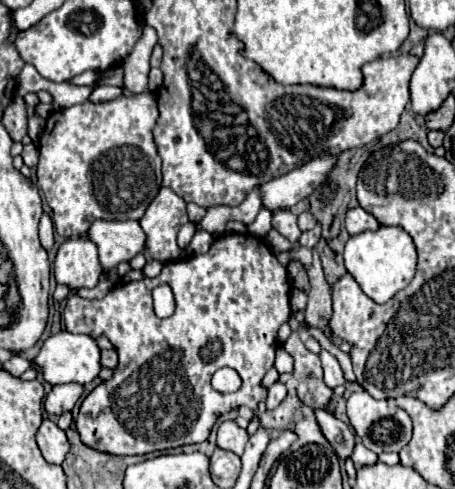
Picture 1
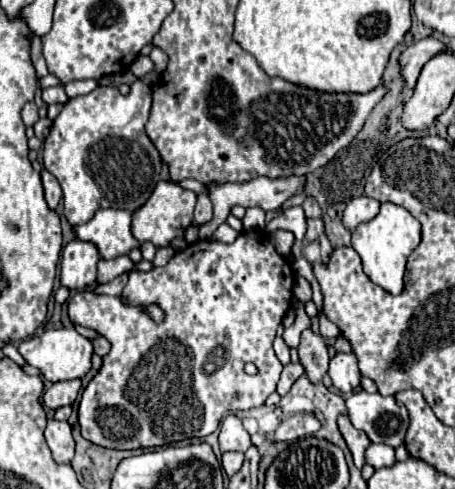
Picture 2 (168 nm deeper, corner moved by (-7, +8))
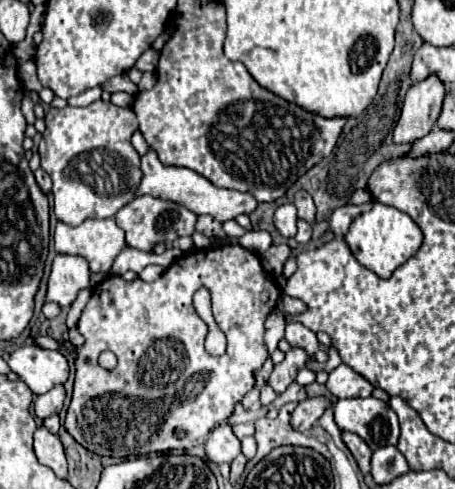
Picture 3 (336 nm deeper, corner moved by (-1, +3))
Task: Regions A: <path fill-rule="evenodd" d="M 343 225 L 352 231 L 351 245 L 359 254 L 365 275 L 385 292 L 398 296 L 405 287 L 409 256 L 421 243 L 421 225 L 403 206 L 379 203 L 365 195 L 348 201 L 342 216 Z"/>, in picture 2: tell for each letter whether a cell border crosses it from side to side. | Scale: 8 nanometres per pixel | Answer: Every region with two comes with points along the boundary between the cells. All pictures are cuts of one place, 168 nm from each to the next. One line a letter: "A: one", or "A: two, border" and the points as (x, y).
A: two, border (381, 204), (379, 211), (372, 218), (359, 223), (351, 230)

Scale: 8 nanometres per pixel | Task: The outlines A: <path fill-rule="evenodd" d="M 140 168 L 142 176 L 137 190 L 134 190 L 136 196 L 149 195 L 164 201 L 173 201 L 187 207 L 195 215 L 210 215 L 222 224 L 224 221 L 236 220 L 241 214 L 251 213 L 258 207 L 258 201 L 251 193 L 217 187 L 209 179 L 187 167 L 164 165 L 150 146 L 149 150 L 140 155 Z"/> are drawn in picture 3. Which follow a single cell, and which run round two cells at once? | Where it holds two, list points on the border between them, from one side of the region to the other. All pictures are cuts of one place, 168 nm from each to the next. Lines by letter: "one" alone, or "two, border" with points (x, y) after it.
A: one

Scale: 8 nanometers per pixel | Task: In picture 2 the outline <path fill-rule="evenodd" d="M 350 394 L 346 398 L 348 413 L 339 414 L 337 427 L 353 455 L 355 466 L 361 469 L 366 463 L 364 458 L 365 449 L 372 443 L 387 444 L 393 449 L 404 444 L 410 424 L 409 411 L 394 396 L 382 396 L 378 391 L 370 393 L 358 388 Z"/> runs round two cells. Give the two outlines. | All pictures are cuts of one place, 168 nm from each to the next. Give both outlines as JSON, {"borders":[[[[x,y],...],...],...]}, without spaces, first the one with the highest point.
{"borders":[[[[361,388],[350,394],[346,398],[348,418],[355,428],[367,434],[371,443],[387,444],[393,449],[404,444],[410,418],[409,411],[402,402],[398,402],[394,396],[382,396],[378,391],[370,393]]],[[[348,413],[339,414],[337,417],[337,427],[340,434],[345,439],[351,454],[353,462],[357,468],[362,468],[365,465],[364,453],[372,443],[363,430],[358,430],[351,424],[348,418]]]]}

